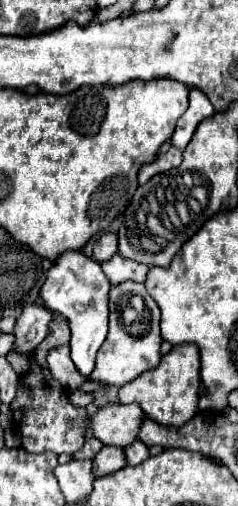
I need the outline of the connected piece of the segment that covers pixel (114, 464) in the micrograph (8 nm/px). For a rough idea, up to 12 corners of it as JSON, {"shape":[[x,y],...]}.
{"shape":[[103,447],[93,459],[93,475],[119,471],[125,465],[121,447]]}

